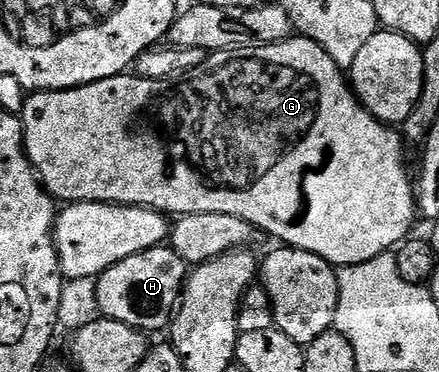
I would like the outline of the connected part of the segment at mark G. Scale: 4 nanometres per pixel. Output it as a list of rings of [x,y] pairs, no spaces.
[[[293,36],[284,42],[278,44],[270,44],[262,48],[242,48],[241,50],[217,50],[209,53],[208,59],[202,64],[198,64],[193,70],[187,70],[181,74],[175,74],[169,78],[138,78],[135,73],[125,72],[107,78],[106,80],[98,80],[91,82],[85,86],[75,86],[69,90],[41,90],[32,92],[24,99],[24,112],[22,115],[24,124],[24,153],[32,162],[32,169],[40,175],[40,181],[44,183],[44,189],[52,195],[53,199],[59,200],[64,204],[73,202],[111,202],[114,206],[145,206],[151,210],[159,210],[165,216],[179,216],[182,214],[221,214],[222,216],[238,216],[238,220],[246,220],[257,231],[269,234],[272,238],[277,238],[277,243],[283,244],[285,247],[294,250],[305,250],[311,254],[322,256],[322,260],[326,260],[332,267],[339,268],[342,266],[353,266],[354,264],[362,264],[366,260],[374,260],[380,254],[389,253],[393,248],[399,247],[400,243],[405,241],[413,233],[412,225],[418,219],[418,211],[416,209],[416,191],[414,189],[414,174],[408,171],[408,160],[404,156],[404,146],[406,142],[399,133],[396,134],[391,125],[380,122],[369,110],[365,110],[360,104],[360,99],[356,97],[349,79],[346,77],[345,71],[338,68],[338,64],[334,64],[331,56],[314,40],[303,36]]]

